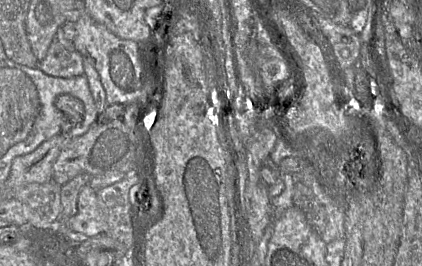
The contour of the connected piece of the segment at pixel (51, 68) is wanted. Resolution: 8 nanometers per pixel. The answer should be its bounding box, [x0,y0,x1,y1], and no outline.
[39,28,84,78]

